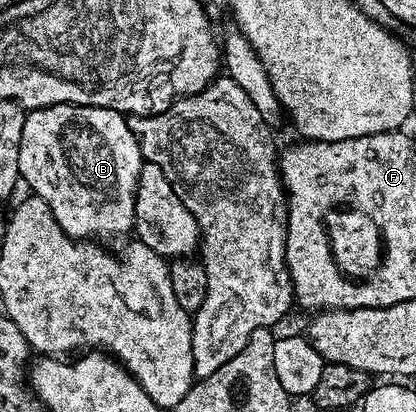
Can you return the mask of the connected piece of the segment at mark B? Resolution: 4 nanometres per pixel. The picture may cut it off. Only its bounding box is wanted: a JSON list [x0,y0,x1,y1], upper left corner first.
[19,104,143,242]

